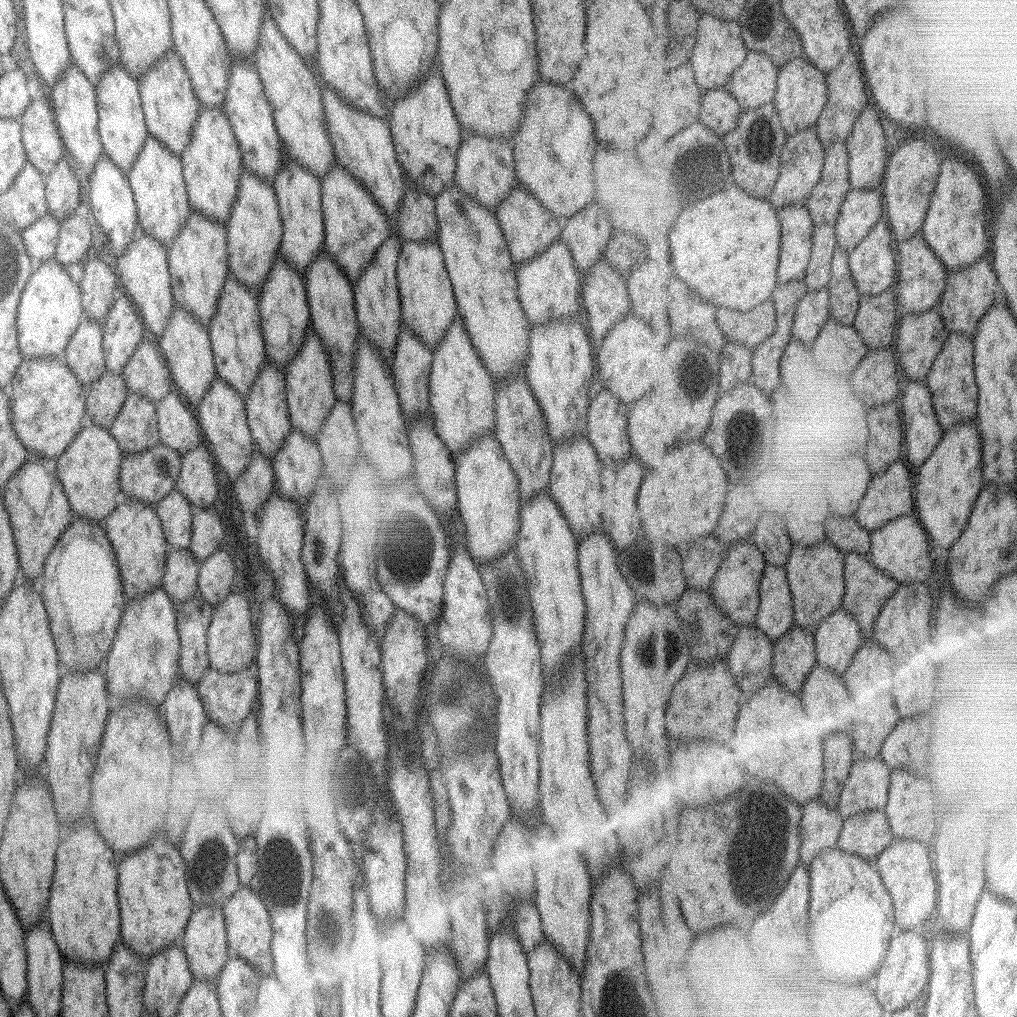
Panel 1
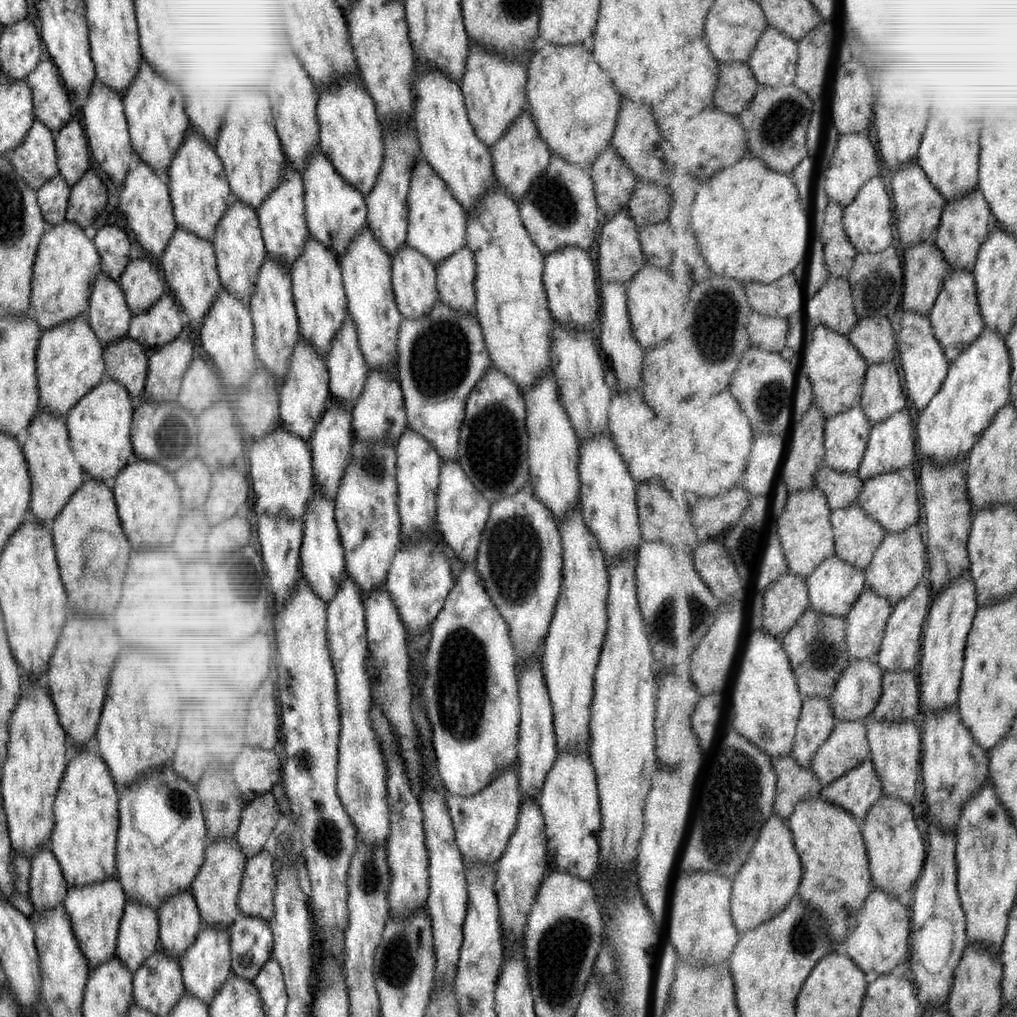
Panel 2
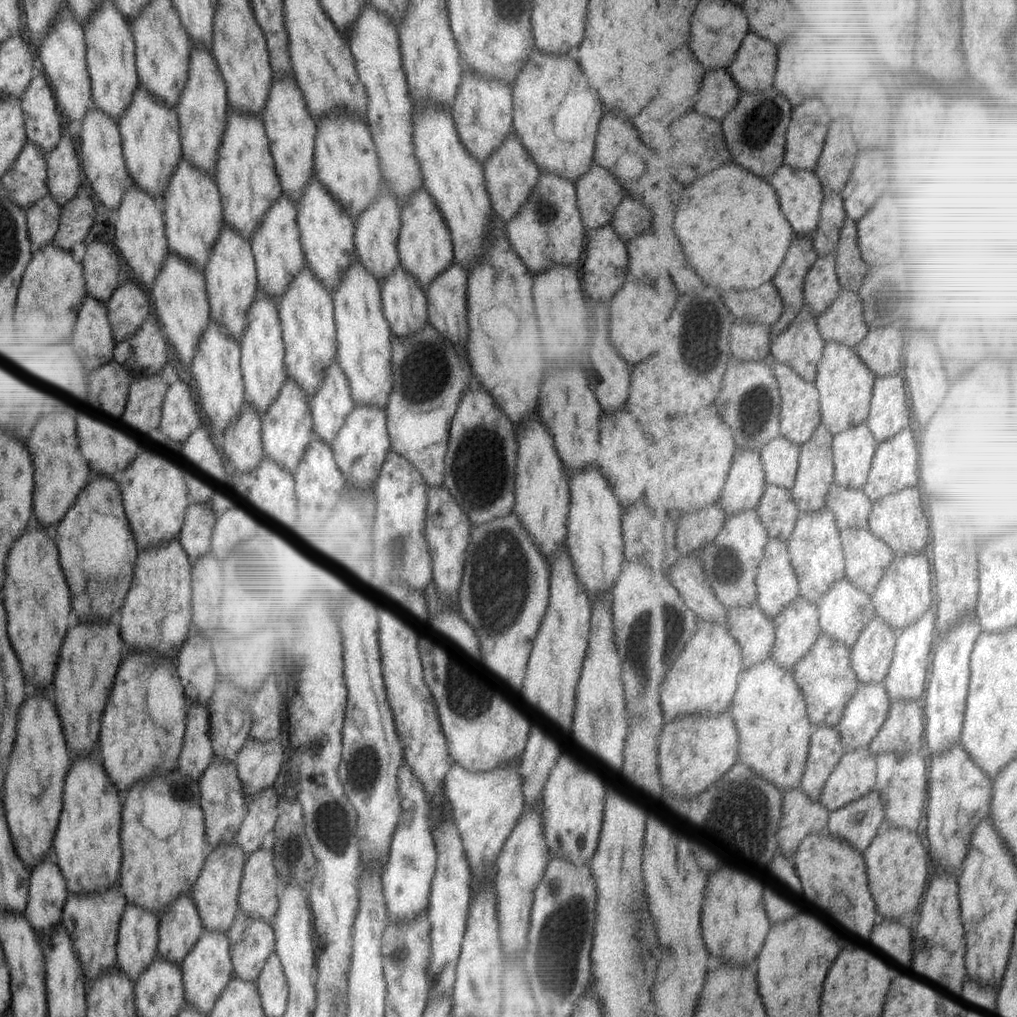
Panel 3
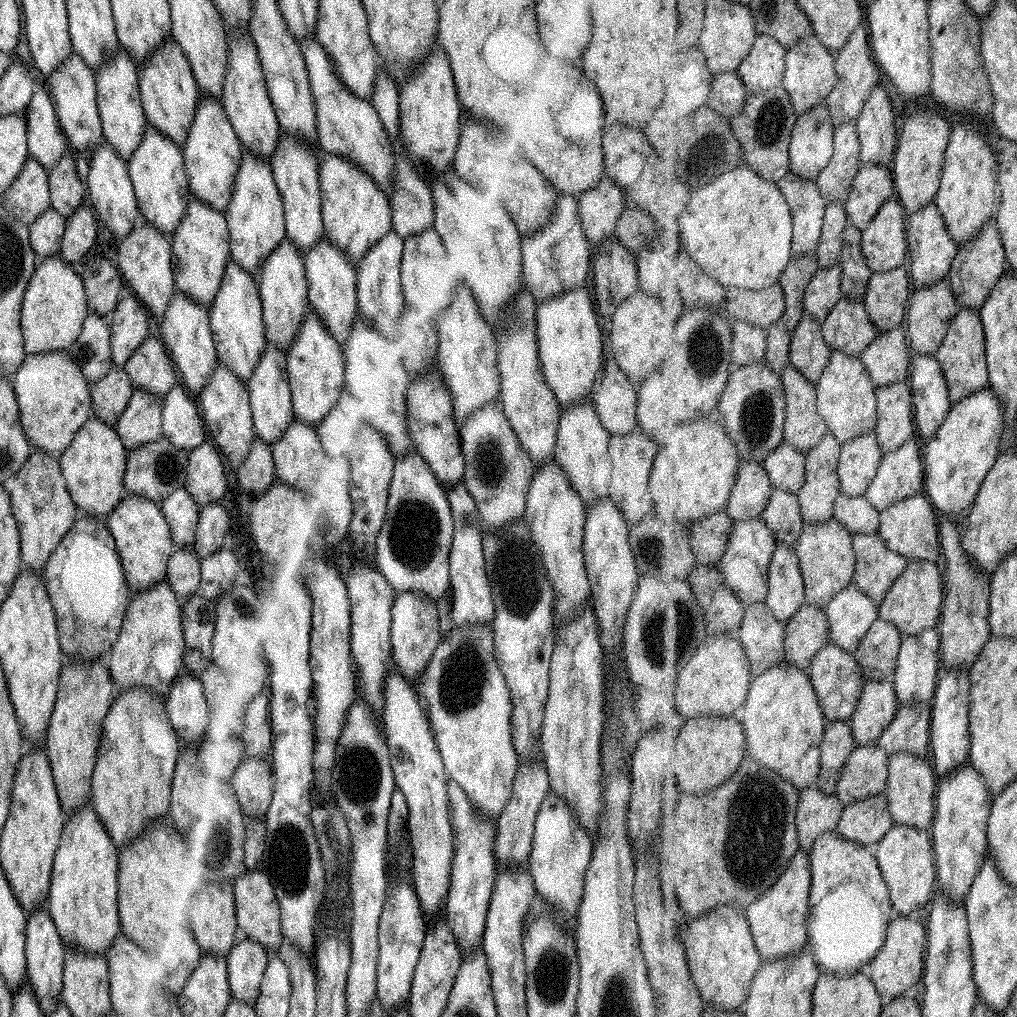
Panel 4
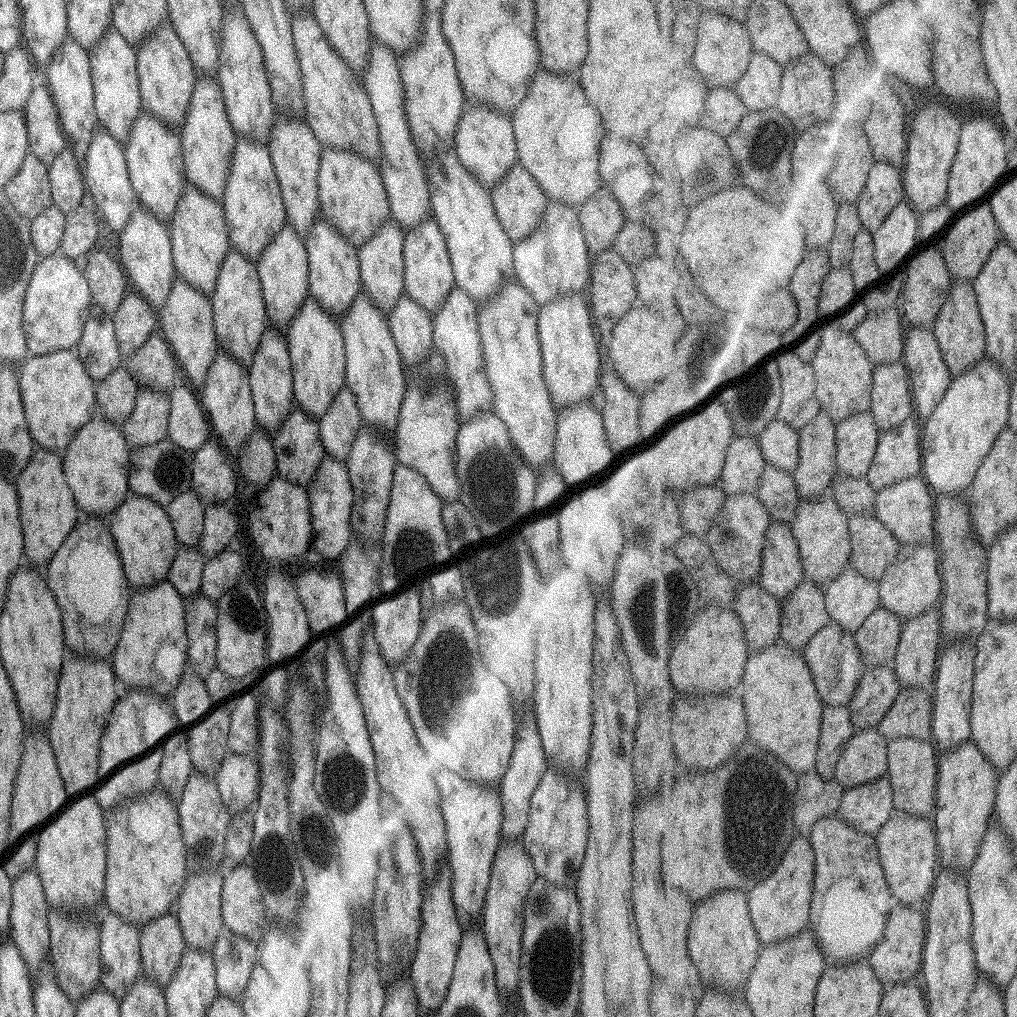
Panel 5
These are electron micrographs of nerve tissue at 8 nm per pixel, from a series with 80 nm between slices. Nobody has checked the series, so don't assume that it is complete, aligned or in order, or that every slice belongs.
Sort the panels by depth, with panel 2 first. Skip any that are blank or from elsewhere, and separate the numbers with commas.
2, 3, 5, 4, 1

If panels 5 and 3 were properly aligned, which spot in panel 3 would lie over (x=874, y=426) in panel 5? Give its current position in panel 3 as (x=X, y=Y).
(x=871, y=448)

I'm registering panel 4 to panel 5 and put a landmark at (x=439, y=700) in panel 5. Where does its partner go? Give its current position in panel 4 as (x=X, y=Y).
(x=454, y=695)

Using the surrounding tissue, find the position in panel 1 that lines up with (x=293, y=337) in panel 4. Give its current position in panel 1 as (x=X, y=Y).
(x=290, y=333)

